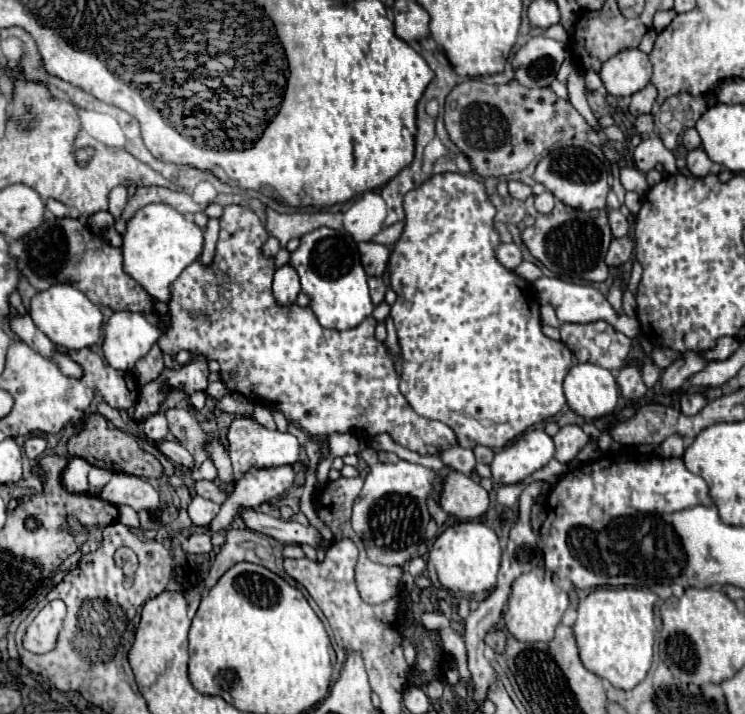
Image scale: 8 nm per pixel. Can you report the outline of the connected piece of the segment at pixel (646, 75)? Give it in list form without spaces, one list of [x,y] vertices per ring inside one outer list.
[[[622,49],[600,69],[600,79],[606,91],[614,97],[630,97],[650,83],[652,65],[640,49]]]

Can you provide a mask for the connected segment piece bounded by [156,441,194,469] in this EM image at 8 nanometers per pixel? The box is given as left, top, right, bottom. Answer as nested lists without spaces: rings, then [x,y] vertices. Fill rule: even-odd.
[[[156,441],[156,447],[162,455],[172,459],[176,465],[182,465],[186,469],[192,469],[192,455],[178,443],[178,441]]]

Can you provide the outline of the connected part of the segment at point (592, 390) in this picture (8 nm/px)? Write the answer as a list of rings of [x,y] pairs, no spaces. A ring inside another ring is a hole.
[[[578,363],[564,377],[564,395],[576,415],[598,419],[614,411],[618,403],[618,385],[608,369],[592,363]]]

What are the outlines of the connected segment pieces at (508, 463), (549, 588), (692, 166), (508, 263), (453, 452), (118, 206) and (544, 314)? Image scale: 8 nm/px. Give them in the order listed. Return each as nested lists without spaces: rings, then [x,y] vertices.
[[[530,429],[518,441],[504,447],[490,463],[492,481],[498,485],[520,483],[542,469],[554,457],[554,441],[544,429]]]
[[[536,567],[512,583],[510,601],[504,611],[504,627],[518,641],[552,641],[554,629],[568,609],[568,603],[568,595],[556,583],[546,579],[546,571],[542,567]]]
[[[692,149],[686,157],[686,165],[688,165],[688,171],[696,177],[706,177],[710,173],[720,173],[720,165],[710,161],[706,151],[704,149]]]
[[[500,243],[496,247],[496,259],[500,261],[500,265],[504,265],[506,269],[516,269],[516,265],[522,261],[522,255],[520,255],[520,249],[514,245],[514,243]]]
[[[452,447],[452,449],[446,449],[440,453],[442,461],[454,469],[454,471],[460,471],[464,475],[470,475],[470,471],[476,467],[476,459],[474,459],[474,453],[472,449],[464,449],[464,447]]]
[[[118,185],[118,187],[114,187],[110,191],[110,195],[108,195],[108,211],[114,215],[114,219],[120,217],[126,199],[128,199],[128,189],[124,185]]]
[[[543,305],[540,308],[540,316],[543,325],[559,328],[560,323],[551,305]]]

